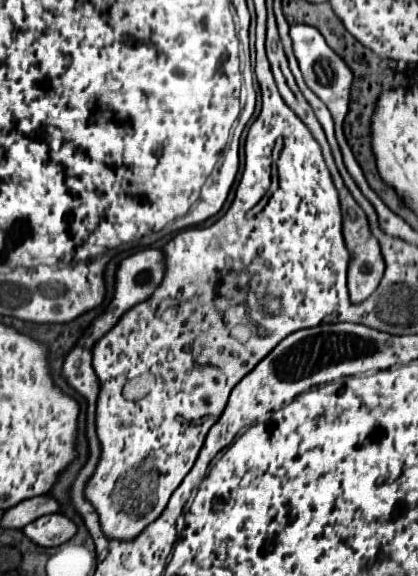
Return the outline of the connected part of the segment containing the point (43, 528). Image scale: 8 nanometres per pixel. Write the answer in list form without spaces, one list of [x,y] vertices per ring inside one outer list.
[[[55,513],[55,515],[45,515],[35,523],[29,523],[23,531],[33,543],[41,547],[59,547],[71,537],[75,537],[77,525],[65,515]]]

